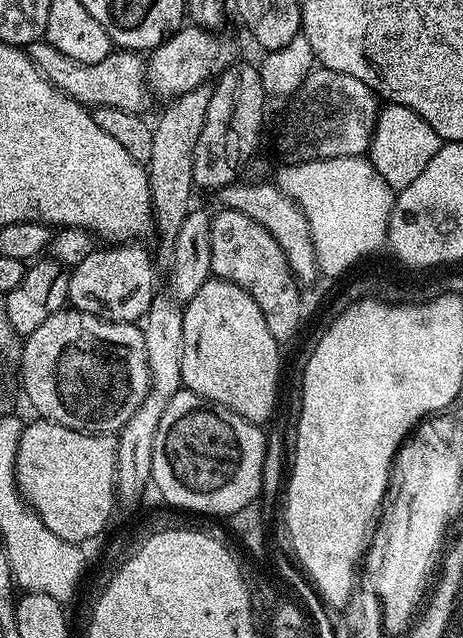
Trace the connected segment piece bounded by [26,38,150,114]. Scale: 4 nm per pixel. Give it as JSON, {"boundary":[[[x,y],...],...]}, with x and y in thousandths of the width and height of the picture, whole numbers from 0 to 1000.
{"boundary":[[[99,61],[76,63],[58,71],[56,80],[65,97],[102,122],[119,138],[140,144],[160,160],[181,165],[197,172],[238,166],[255,172],[272,172],[296,179],[309,177],[320,163],[324,139],[315,124],[315,94],[300,82],[246,78],[220,97],[171,100],[160,91],[143,91],[130,78],[117,78]]]}

